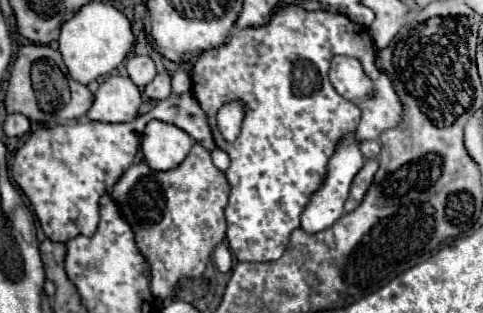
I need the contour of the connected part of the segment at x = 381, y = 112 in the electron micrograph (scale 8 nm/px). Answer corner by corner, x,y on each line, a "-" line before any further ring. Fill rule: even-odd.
380,73
376,81
358,75
354,79
354,91
350,91
350,99
360,105
362,121
356,129
358,141
378,139
378,135
386,129
392,129
402,119
402,103
392,87
392,81
386,73
-
386,99
386,103
382,103

